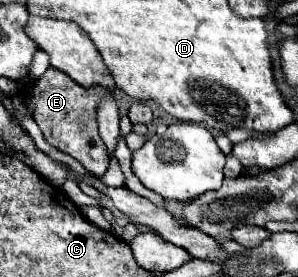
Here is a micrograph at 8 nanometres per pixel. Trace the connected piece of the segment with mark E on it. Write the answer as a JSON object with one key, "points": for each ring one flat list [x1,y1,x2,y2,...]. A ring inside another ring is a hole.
{"points":[[49,67,37,83,27,85,21,95,29,99,35,105,35,121,43,131,43,137,49,145,61,149,63,153,69,153,73,159,77,159,89,173,103,175,109,167,109,155,107,149,97,133,97,109,101,101,107,97,107,91,103,87,91,87,85,89,77,85,69,75,63,71,57,71]]}

